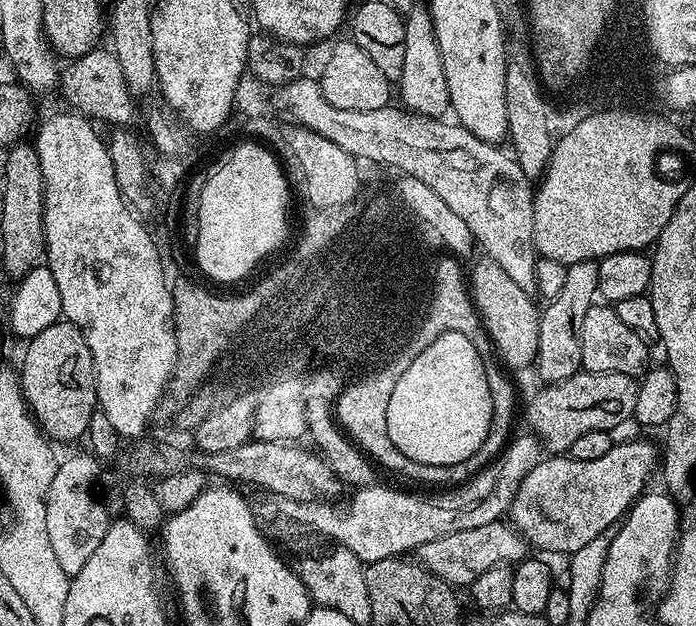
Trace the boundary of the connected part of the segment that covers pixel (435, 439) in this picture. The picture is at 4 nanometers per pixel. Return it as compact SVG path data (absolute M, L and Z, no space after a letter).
M443 332L426 346L426 350L405 363L394 386L394 394L390 394L390 406L386 406L386 430L390 430L390 442L394 442L406 458L414 458L414 462L426 462L430 466L462 462L486 442L492 417L492 393L490 386L486 386L484 363L478 358L478 350L474 350L470 338L457 332Z

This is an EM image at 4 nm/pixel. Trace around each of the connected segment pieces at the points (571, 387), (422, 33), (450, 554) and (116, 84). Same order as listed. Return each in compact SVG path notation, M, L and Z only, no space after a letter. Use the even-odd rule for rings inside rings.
M583 370L574 373L568 380L541 387L541 392L528 404L531 435L549 453L567 453L580 435L590 434L590 430L612 432L619 424L631 421L637 387L637 381L626 374L602 374Z
M420 2L406 12L404 29L406 30L406 55L402 61L402 78L398 82L399 103L408 111L418 113L419 116L443 117L444 111L447 113L450 108L446 70L442 66L442 50L438 50L438 38L427 3Z
M497 522L478 526L474 530L458 530L454 534L434 538L434 542L426 542L414 549L414 559L426 570L430 570L430 574L442 578L447 584L471 586L478 574L483 574L499 564L515 565L525 559L529 552L529 545L511 523Z
M104 46L91 48L84 56L77 56L60 74L59 91L69 100L75 111L81 112L93 121L109 120L112 126L120 126L132 108L133 97L124 81L122 66L116 53ZM132 99L132 100L131 100Z

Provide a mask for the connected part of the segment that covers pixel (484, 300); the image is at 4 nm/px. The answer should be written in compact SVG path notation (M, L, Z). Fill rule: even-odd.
M487 258L470 268L470 295L476 311L480 313L480 322L492 339L492 347L498 353L499 359L509 369L531 369L538 354L538 326L540 325L541 309L536 308L533 297L517 286L506 275L506 270L498 266L498 262ZM512 367L512 368L511 368Z

